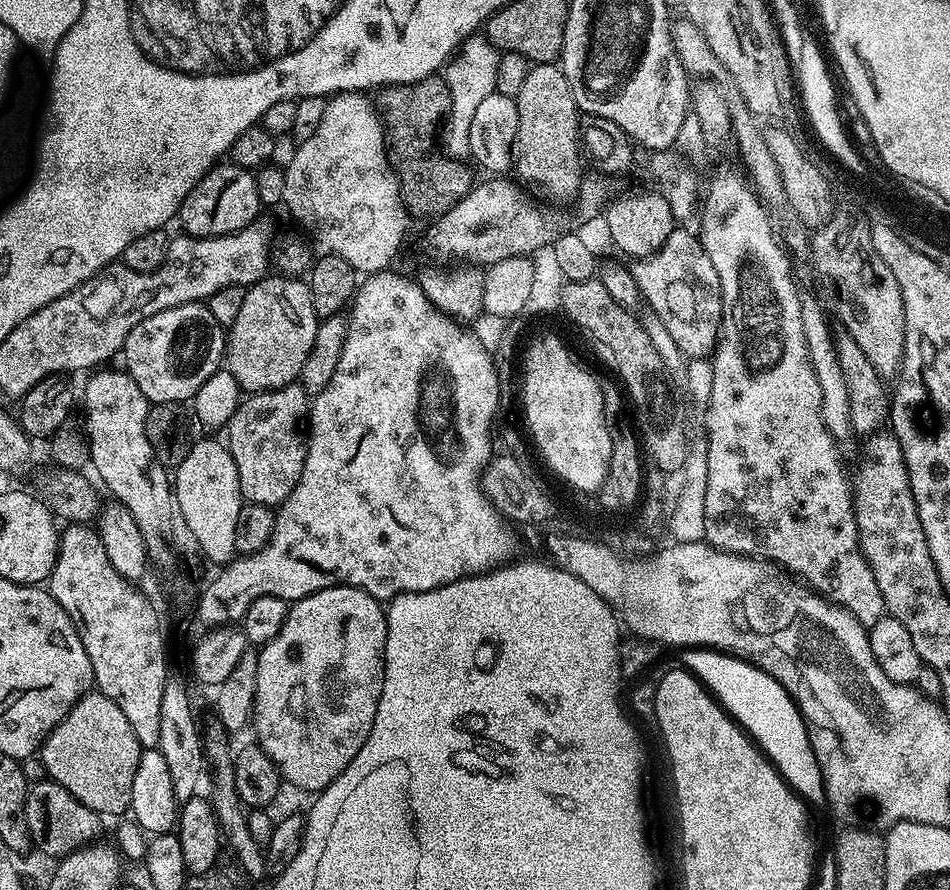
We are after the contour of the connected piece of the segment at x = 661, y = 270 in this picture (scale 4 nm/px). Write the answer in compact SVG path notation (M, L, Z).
M680 226L673 227L657 252L633 263L630 269L643 301L662 318L663 325L683 355L688 358L707 357L720 339L724 297L720 295L720 279L714 270L714 262L710 262L710 254L706 254L699 235Z

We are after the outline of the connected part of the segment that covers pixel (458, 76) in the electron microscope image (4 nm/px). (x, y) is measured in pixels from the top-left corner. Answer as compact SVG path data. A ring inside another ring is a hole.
M473 34L445 63L442 75L450 90L450 110L446 117L446 127L442 132L442 144L449 153L470 153L470 122L474 119L479 104L485 98L490 98L490 94L496 91L500 54L500 49L488 39L487 35Z

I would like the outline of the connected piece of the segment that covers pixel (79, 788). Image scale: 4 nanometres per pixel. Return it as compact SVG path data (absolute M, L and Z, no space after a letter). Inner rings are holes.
M89 690L47 736L38 755L46 766L48 779L70 790L82 806L90 806L90 810L99 812L104 818L120 818L132 806L134 774L138 770L141 751L122 709L110 702L106 694Z

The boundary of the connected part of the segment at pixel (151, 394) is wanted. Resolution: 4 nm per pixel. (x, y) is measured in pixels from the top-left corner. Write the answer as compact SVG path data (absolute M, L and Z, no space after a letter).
M193 302L150 314L126 338L123 367L153 405L188 402L226 356L226 328L204 302Z

